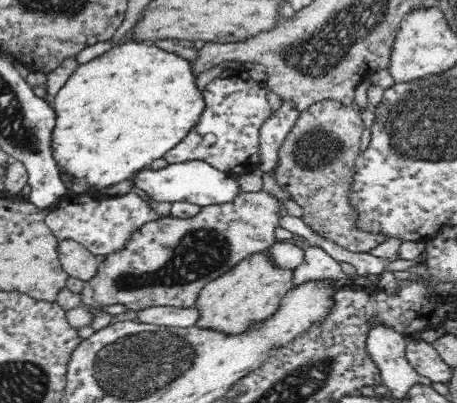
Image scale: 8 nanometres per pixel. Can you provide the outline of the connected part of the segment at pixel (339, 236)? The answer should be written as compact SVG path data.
M323 99L300 112L278 150L278 163L273 169L274 181L302 208L299 217L318 237L352 252L370 252L386 241L383 235L364 233L355 227L355 211L349 203L354 164L360 155L360 134L364 122L358 110L350 109L338 99Z

